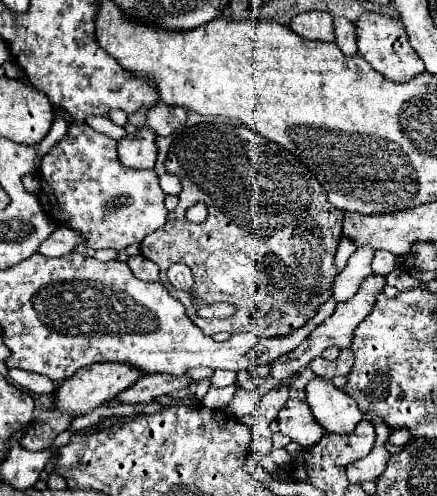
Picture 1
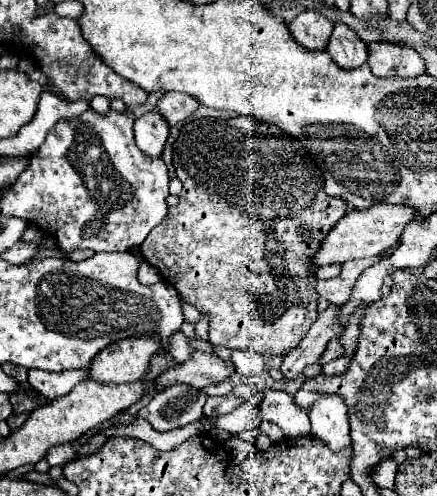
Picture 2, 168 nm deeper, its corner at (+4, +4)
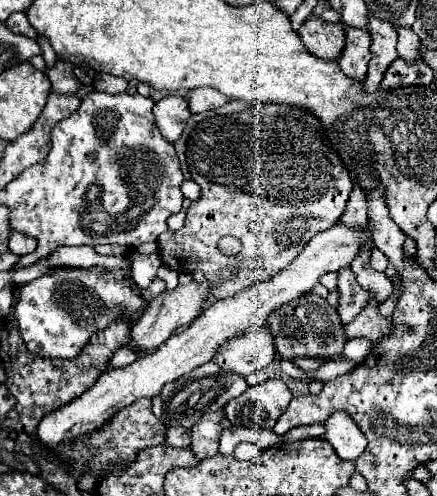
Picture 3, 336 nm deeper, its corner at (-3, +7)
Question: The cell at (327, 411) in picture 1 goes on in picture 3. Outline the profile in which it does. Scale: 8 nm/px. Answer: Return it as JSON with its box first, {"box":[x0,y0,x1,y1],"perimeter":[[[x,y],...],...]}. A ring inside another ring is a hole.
{"box":[325,412,367,460],"perimeter":[[[335,412],[327,418],[325,440],[335,448],[337,456],[341,456],[343,460],[357,460],[367,446],[363,432],[345,412]]]}

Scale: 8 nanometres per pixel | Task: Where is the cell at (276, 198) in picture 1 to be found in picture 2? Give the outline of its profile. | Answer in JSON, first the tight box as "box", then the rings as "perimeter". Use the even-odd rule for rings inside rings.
{"box":[140,117,348,357],"perimeter":[[[252,117],[196,119],[196,121],[186,123],[180,129],[180,135],[174,143],[174,167],[176,167],[178,179],[184,185],[180,203],[178,203],[178,207],[168,209],[168,215],[156,229],[152,229],[152,235],[148,235],[148,239],[142,243],[140,251],[142,251],[144,259],[158,269],[160,277],[176,287],[180,297],[184,297],[188,303],[192,303],[200,311],[210,313],[210,341],[214,345],[222,345],[228,349],[248,349],[248,351],[256,351],[260,355],[284,357],[290,349],[300,345],[300,341],[308,333],[310,325],[318,317],[316,277],[308,275],[308,271],[304,271],[304,259],[308,259],[308,255],[312,255],[312,251],[316,251],[316,247],[320,247],[320,239],[324,239],[324,235],[328,235],[328,231],[344,217],[348,205],[344,199],[334,199],[332,195],[324,193],[324,175],[322,175],[320,167],[316,165],[316,161],[312,159],[312,155],[302,147],[302,143],[298,139],[290,139],[288,133],[274,135],[272,131],[274,131],[274,125],[268,125],[268,123],[252,119]]]}

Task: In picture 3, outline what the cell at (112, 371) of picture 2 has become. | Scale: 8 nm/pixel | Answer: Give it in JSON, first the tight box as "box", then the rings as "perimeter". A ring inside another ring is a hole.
{"box":[127,280,211,354],"perimeter":[[[195,280],[187,286],[177,286],[171,292],[161,292],[157,298],[151,300],[151,304],[145,308],[141,318],[133,324],[133,328],[129,332],[129,344],[127,346],[141,352],[141,354],[155,352],[165,340],[169,340],[169,336],[175,332],[175,328],[191,324],[201,314],[203,302],[209,296],[209,292],[211,292],[209,282],[207,284],[197,284]]]}

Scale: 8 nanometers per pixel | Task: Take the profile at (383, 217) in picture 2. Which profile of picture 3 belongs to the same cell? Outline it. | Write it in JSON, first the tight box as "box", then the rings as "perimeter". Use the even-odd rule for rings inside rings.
{"box":[37,222,373,450],"perimeter":[[[341,222],[329,228],[327,232],[319,232],[307,242],[307,248],[291,262],[289,268],[275,274],[269,282],[255,284],[243,292],[239,292],[233,298],[213,302],[209,308],[197,316],[189,328],[181,334],[173,334],[165,344],[161,344],[153,354],[145,354],[127,368],[115,368],[103,372],[95,384],[85,390],[79,398],[75,398],[71,404],[65,404],[63,408],[57,408],[55,412],[49,412],[37,426],[37,440],[47,446],[49,450],[55,450],[61,442],[75,440],[83,434],[89,434],[93,430],[99,430],[111,416],[115,416],[121,408],[127,408],[127,404],[133,404],[139,398],[155,398],[165,384],[171,380],[177,380],[185,376],[187,372],[195,370],[197,366],[209,362],[217,348],[237,334],[243,334],[247,330],[259,328],[265,324],[265,318],[279,308],[285,302],[295,300],[305,290],[311,290],[319,278],[327,272],[339,272],[341,268],[349,266],[353,258],[363,250],[365,242],[371,242],[373,232],[371,226],[367,228],[347,228]]]}

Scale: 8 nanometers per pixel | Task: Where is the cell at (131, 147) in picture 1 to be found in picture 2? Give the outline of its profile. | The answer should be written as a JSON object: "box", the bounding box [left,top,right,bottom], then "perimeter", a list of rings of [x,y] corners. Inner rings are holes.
{"box":[134,111,170,157],"perimeter":[[[150,111],[150,113],[142,115],[140,119],[136,119],[136,123],[134,123],[136,145],[148,157],[160,157],[164,143],[168,139],[168,133],[170,133],[170,127],[158,111]]]}

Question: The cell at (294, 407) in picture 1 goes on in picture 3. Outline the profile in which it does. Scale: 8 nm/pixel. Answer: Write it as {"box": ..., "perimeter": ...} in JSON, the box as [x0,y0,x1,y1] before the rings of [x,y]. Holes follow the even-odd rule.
{"box":[225,380,293,428],"perimeter":[[[265,380],[229,400],[225,414],[235,428],[273,428],[277,418],[287,410],[291,398],[293,394],[283,380]]]}

